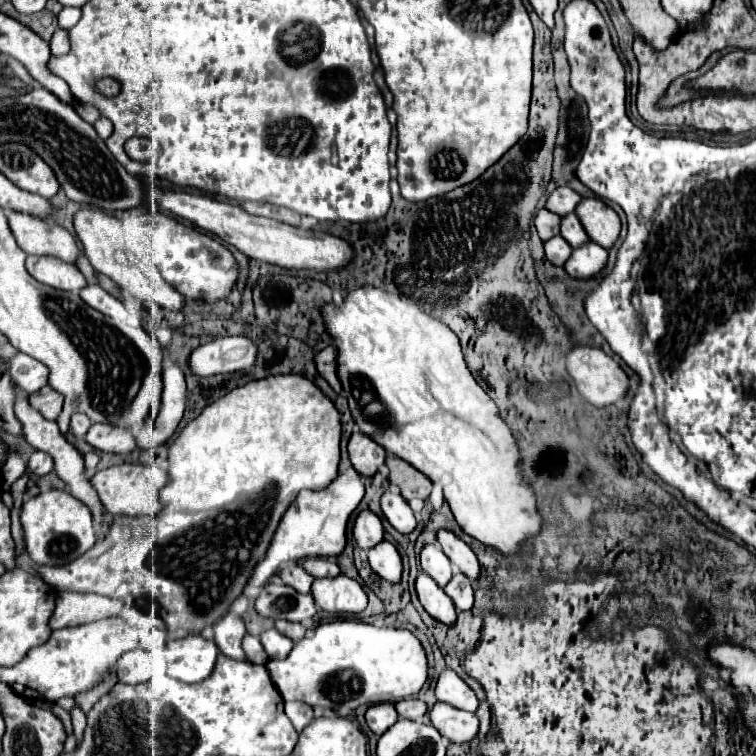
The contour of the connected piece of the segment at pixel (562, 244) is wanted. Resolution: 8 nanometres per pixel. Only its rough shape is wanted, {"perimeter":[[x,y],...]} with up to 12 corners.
{"perimeter":[[561,236],[545,242],[549,262],[563,266],[573,248]]}

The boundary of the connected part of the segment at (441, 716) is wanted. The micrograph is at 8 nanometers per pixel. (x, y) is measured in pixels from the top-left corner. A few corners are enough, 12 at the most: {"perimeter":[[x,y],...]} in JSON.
{"perimeter":[[437,702],[431,724],[451,742],[469,742],[479,730],[475,714]]}

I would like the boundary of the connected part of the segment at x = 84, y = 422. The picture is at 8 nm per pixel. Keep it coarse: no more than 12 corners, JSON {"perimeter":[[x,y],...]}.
{"perimeter":[[85,414],[71,416],[71,434],[85,436],[91,422]]}

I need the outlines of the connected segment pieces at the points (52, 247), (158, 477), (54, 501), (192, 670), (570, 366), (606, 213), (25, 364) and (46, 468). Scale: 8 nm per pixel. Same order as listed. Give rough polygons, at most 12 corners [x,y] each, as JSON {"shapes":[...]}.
{"shapes":[[[7,212],[27,254],[75,262],[79,248],[67,228],[25,212]],[[121,464],[91,478],[109,514],[155,516],[165,470]],[[65,490],[27,500],[29,558],[61,566],[93,548],[89,508]],[[197,634],[167,642],[167,674],[185,684],[215,670],[219,648]],[[573,346],[565,366],[593,406],[627,394],[627,374],[593,346]],[[599,198],[577,204],[587,236],[611,248],[621,222]],[[19,352],[7,362],[13,380],[29,394],[49,380],[49,368]],[[37,450],[29,456],[27,468],[37,476],[53,470],[53,458]]]}

